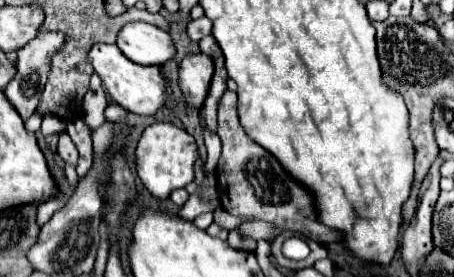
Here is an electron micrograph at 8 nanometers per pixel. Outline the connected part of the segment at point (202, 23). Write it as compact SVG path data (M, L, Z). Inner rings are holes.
M202 17L202 19L192 19L192 23L188 23L188 37L192 41L200 41L204 35L208 35L212 31L212 23L208 17Z

